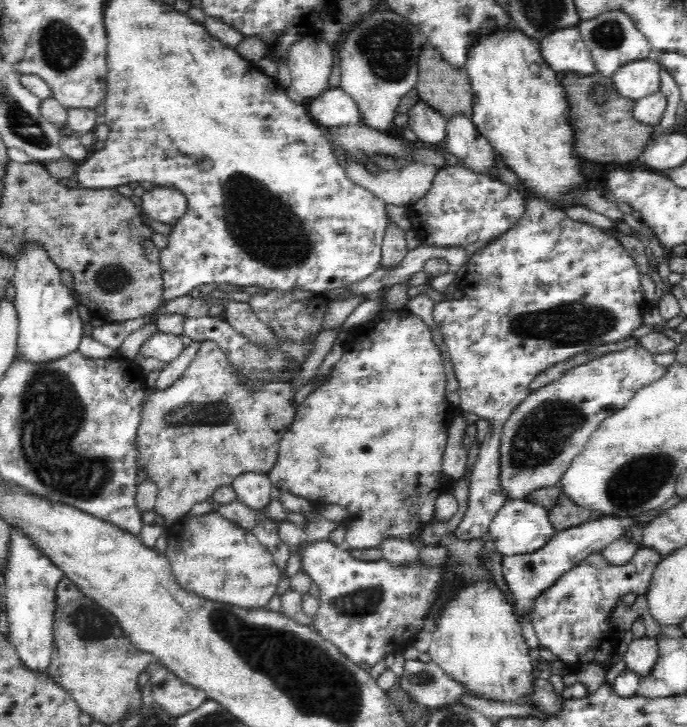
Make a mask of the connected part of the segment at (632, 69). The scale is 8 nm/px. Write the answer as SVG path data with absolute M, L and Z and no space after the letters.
M653 58L638 59L618 67L610 77L623 98L630 98L636 102L646 95L660 91L659 67Z

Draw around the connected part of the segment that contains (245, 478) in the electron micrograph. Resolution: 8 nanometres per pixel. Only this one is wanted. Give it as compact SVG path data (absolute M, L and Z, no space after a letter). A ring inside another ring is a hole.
M246 472L237 476L232 484L237 500L249 508L261 510L270 500L270 490L274 487L268 473Z

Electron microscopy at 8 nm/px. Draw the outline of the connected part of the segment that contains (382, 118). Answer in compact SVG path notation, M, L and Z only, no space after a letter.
M387 8L384 12L374 12L354 34L348 36L348 40L344 44L340 44L338 56L340 56L342 78L339 87L356 103L362 125L382 133L395 127L398 106L404 95L415 86L418 80L418 56L420 56L421 46L426 40L424 33L404 15L392 14L392 12L388 12Z

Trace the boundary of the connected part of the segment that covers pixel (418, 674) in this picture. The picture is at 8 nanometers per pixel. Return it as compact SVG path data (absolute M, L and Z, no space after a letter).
M419 659L404 663L400 688L408 692L416 704L426 708L459 703L458 696L466 694L466 686L446 674L434 661L422 664Z

